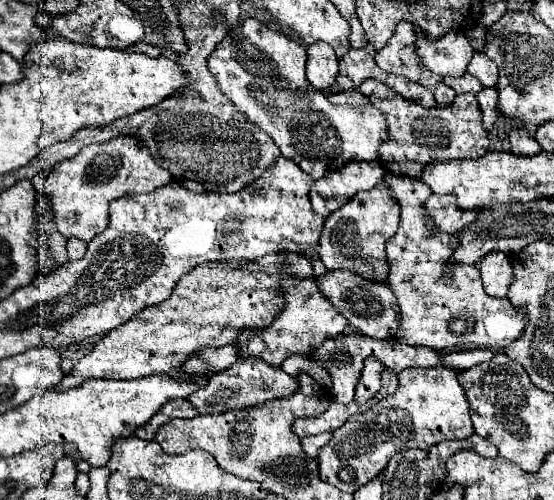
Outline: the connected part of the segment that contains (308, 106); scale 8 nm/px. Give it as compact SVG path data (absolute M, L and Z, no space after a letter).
M244 18L244 22L232 30L232 34L226 34L222 42L216 44L214 52L208 56L208 70L214 74L222 92L236 104L236 108L274 138L282 156L294 160L314 180L322 178L328 170L348 164L350 160L378 160L378 148L384 140L388 140L386 118L382 112L378 112L378 108L330 104L326 94L316 92L306 80L306 46L260 22L258 18Z

